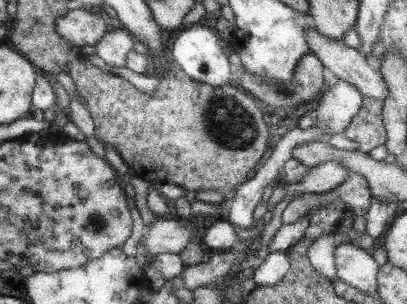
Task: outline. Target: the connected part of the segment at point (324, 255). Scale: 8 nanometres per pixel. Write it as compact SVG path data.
M351 217L345 218L338 226L337 234L328 233L318 236L317 240L313 240L313 244L309 245L309 263L330 281L338 279L334 267L333 250L337 244L347 242L345 231L352 226L352 220Z

